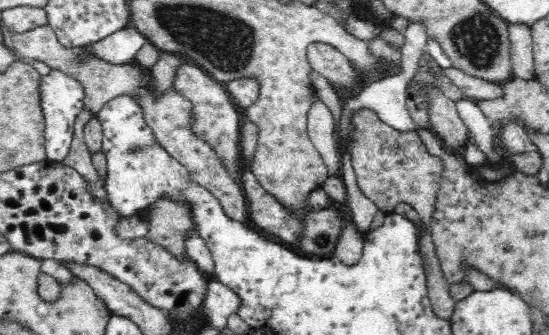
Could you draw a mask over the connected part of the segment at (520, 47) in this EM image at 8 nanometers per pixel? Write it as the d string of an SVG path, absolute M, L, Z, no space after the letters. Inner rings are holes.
M527 22L508 24L511 40L512 66L516 79L529 81L533 75L533 52L531 25Z

